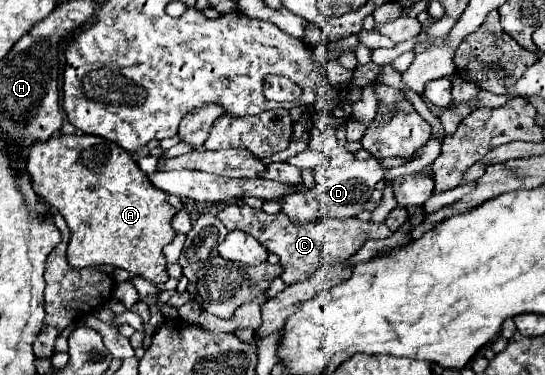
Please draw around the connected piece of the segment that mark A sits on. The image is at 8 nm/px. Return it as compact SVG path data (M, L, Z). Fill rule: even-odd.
M54 135L46 143L36 143L30 147L26 171L32 177L36 195L44 203L52 205L68 223L70 243L66 257L70 267L82 269L94 265L112 265L116 269L126 269L128 273L132 273L130 277L144 277L154 285L168 281L162 249L176 235L176 231L172 229L172 217L176 209L168 205L168 195L156 189L138 169L128 151L94 135Z

